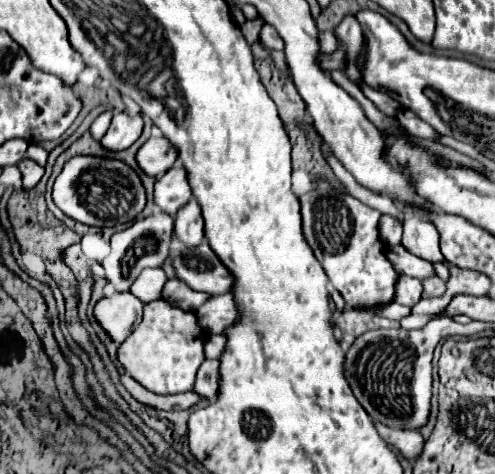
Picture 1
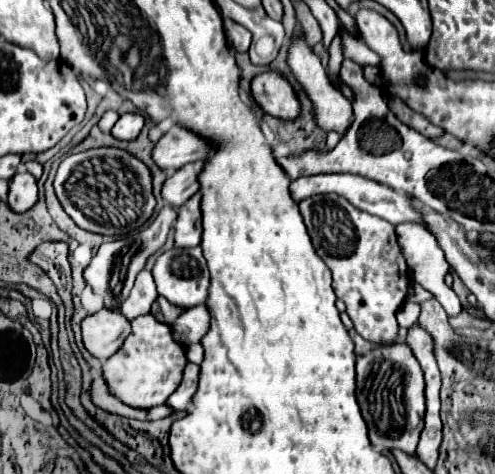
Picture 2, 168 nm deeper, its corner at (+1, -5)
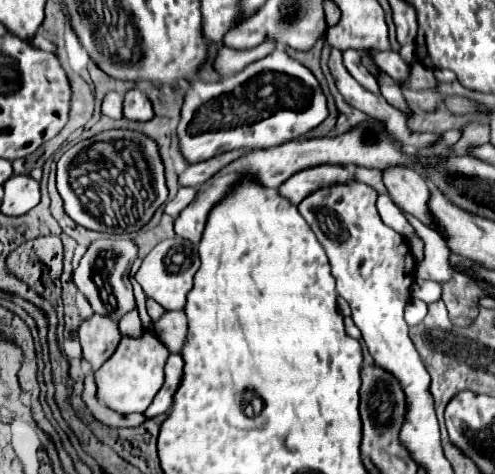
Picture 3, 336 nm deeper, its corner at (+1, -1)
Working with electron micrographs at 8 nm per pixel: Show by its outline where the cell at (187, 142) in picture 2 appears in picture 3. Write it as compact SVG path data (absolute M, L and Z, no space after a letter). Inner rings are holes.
M277 47L267 57L249 63L237 75L219 79L217 83L191 79L177 137L181 153L189 163L201 163L227 149L269 149L287 143L321 125L327 115L327 95L319 87L317 77L297 59L289 57L285 49Z

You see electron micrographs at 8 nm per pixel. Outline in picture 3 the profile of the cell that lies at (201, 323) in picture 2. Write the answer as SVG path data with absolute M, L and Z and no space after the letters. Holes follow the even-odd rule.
M167 311L155 321L155 331L159 341L171 349L171 353L179 353L185 333L187 333L187 317L183 311Z

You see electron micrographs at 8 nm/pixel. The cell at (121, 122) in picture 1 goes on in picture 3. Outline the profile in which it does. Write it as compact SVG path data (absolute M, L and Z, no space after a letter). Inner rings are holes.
M137 87L127 91L125 103L123 103L123 113L127 119L137 119L137 121L149 121L155 115L149 97Z

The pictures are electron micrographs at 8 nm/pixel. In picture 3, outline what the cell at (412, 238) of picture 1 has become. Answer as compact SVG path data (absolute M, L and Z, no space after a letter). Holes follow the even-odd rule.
M385 193L385 195L379 195L375 205L377 205L377 211L379 211L381 221L383 221L387 227L395 229L395 231L397 231L399 235L403 235L403 237L411 237L411 235L415 235L413 227L407 223L407 219L401 215L399 207L391 201L391 197L389 197L387 193Z

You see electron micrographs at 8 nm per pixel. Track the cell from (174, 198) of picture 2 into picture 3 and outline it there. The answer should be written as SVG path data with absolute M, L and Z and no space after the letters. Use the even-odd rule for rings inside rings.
M237 149L237 151L229 151L229 153L223 153L219 157L213 157L211 161L203 161L199 165L189 165L181 175L179 175L179 183L181 185L197 185L201 187L207 179L211 179L219 169L223 169L225 165L229 165L231 161L239 159L245 151L243 149Z

